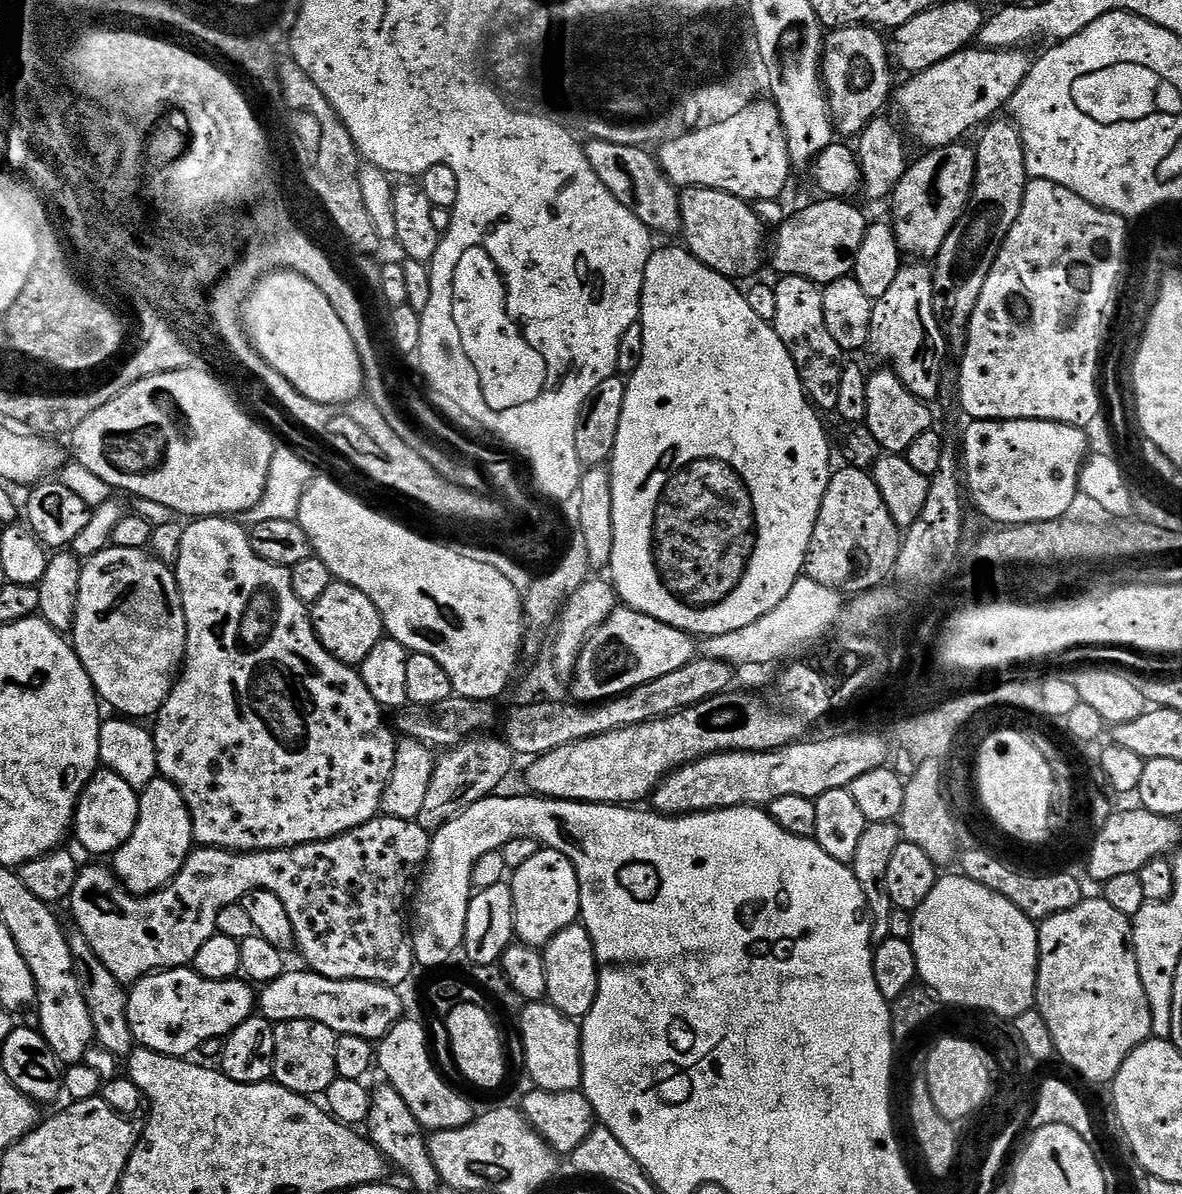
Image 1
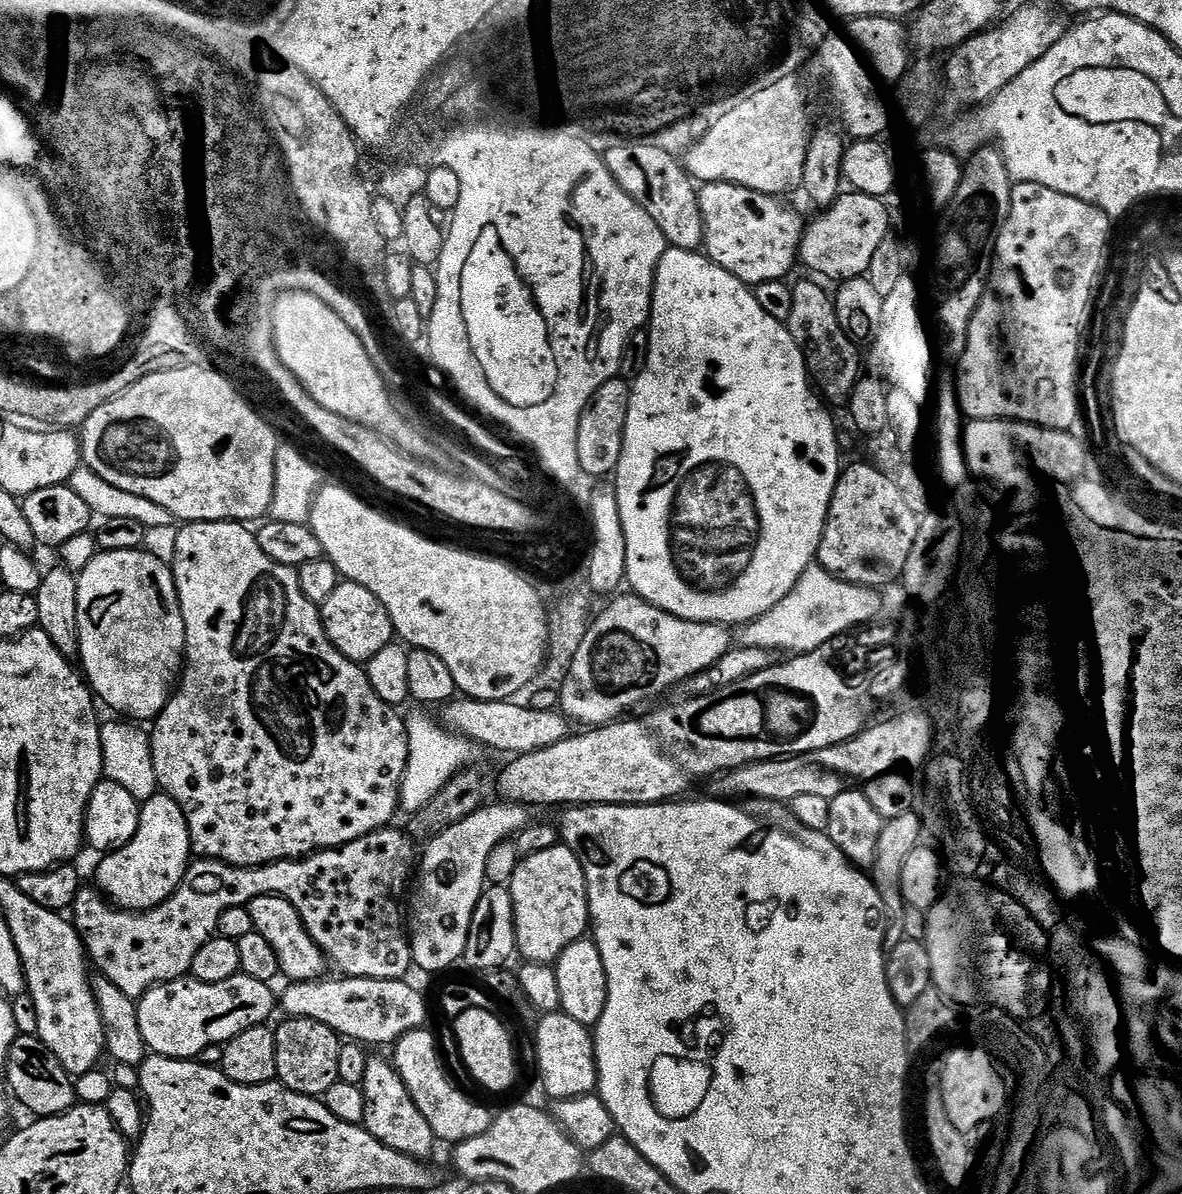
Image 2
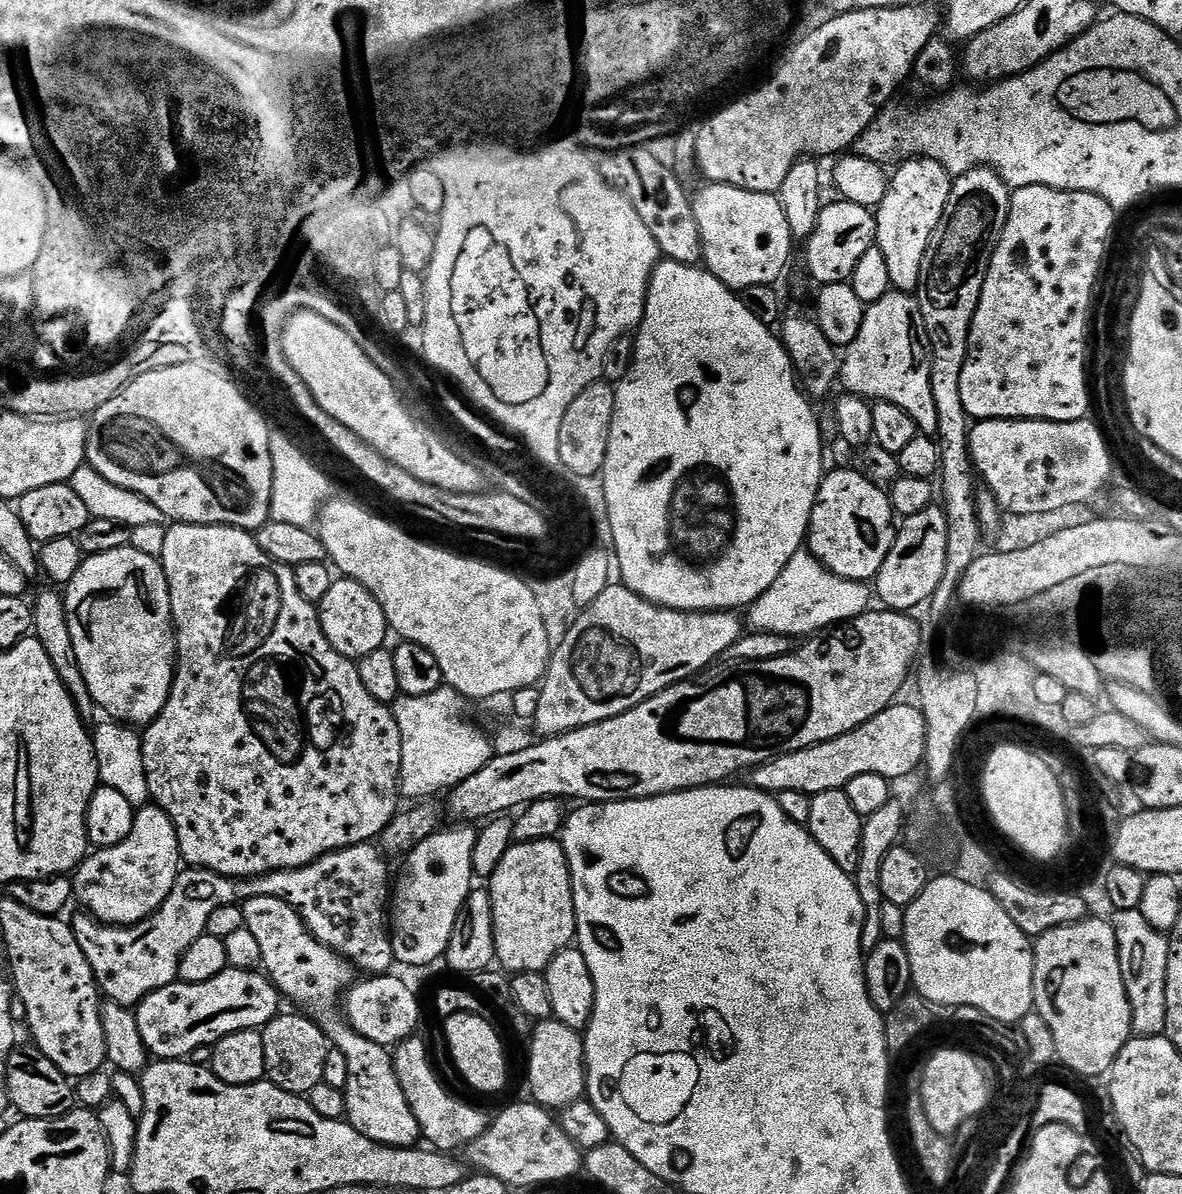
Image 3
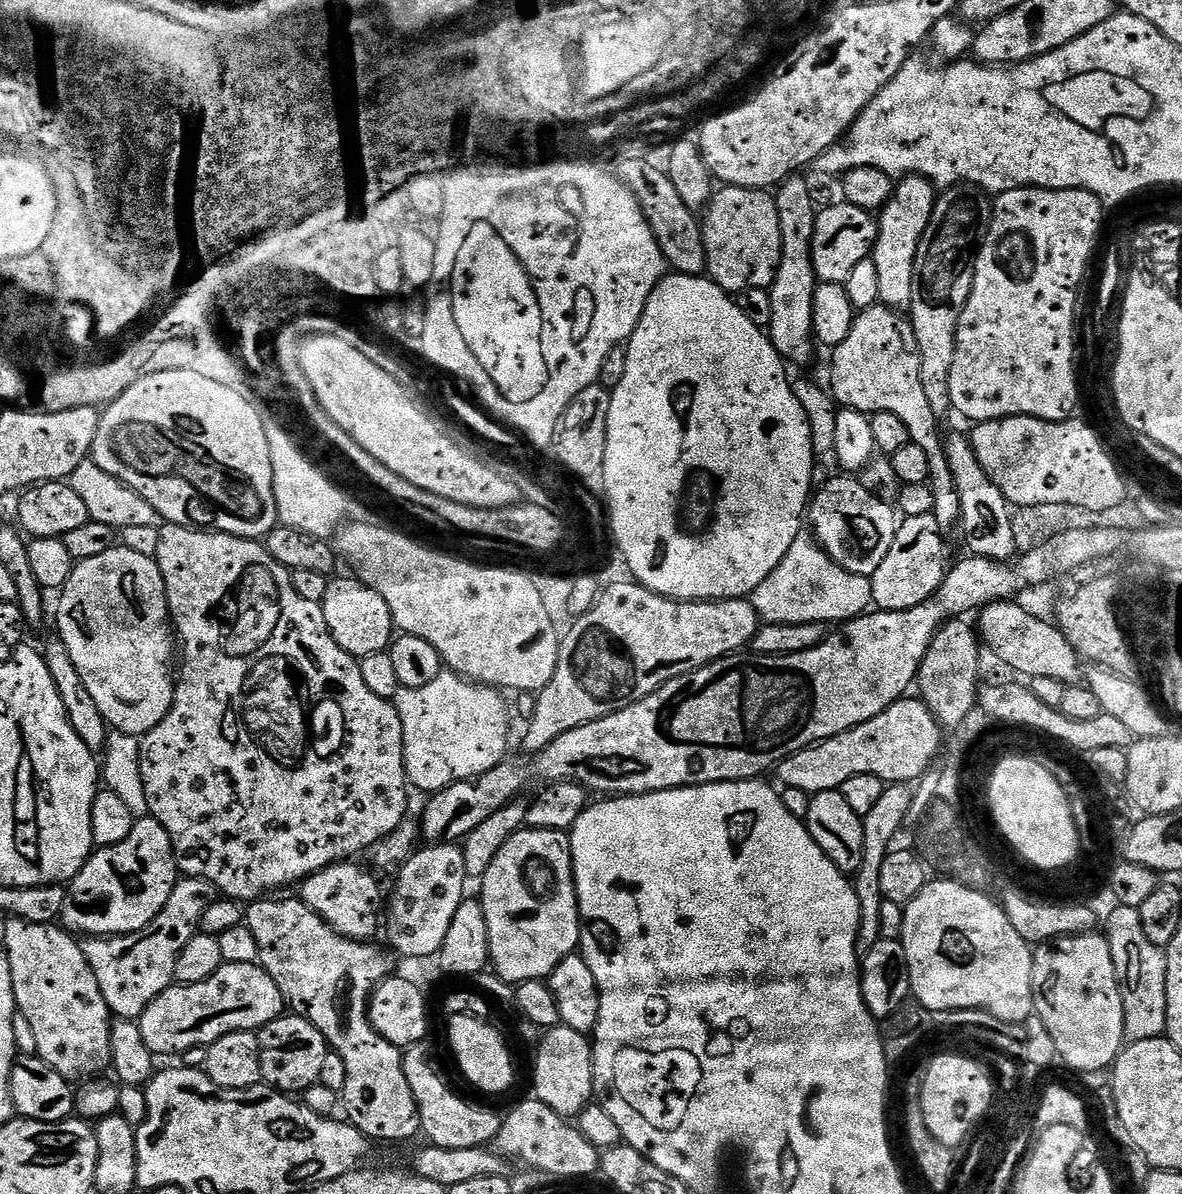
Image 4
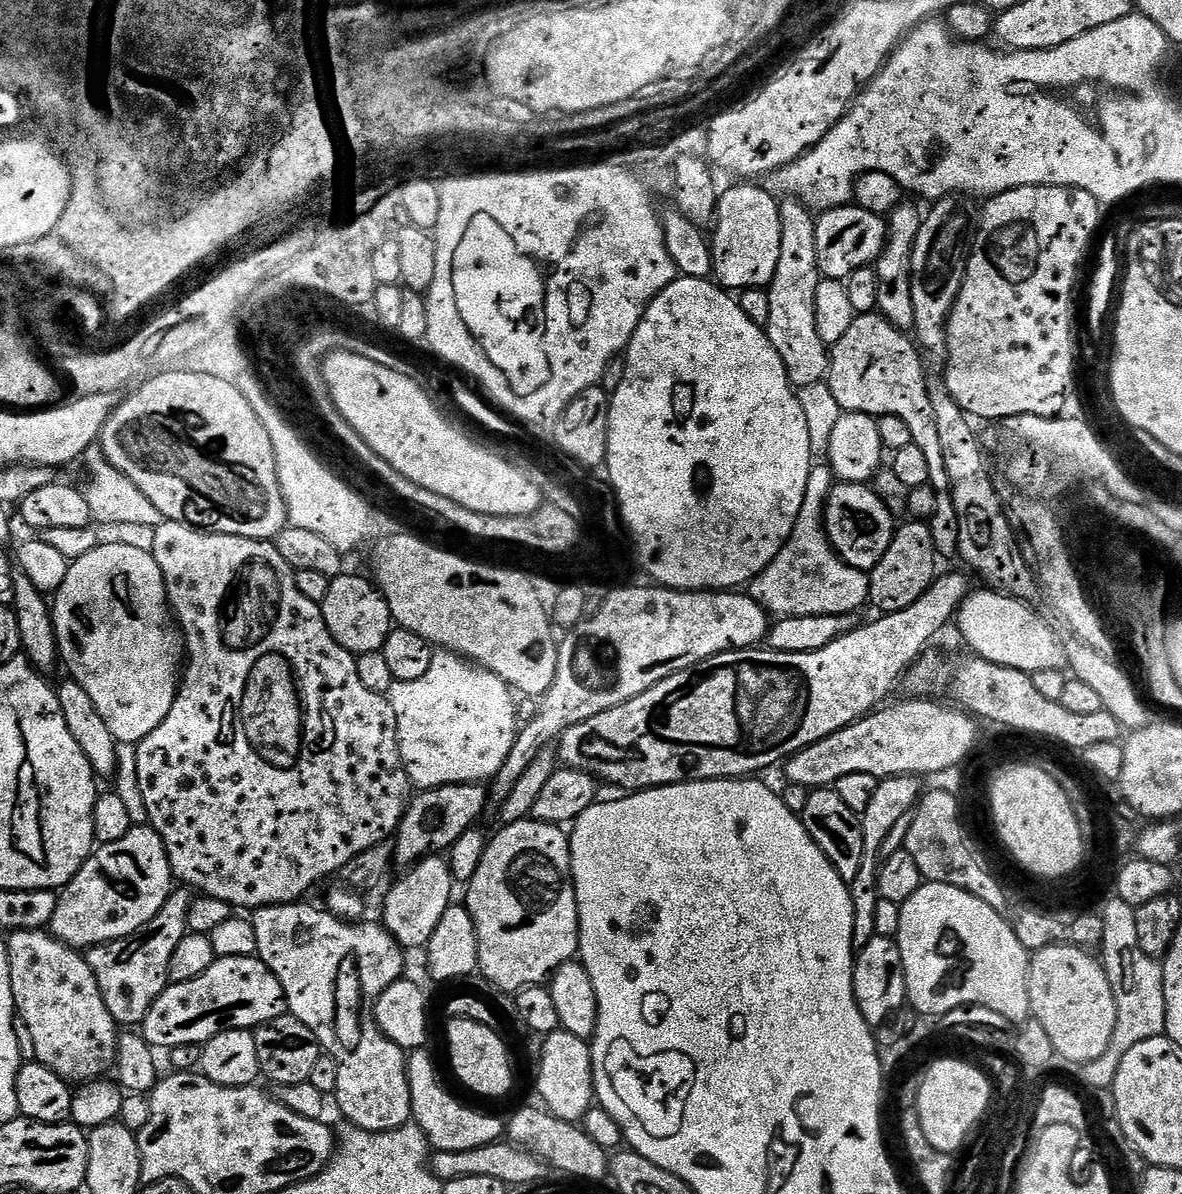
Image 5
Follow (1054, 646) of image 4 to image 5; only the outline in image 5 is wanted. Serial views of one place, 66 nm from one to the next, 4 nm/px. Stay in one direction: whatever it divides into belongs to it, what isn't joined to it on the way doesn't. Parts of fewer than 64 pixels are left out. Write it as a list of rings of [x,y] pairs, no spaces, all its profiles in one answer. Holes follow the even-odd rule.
[[[991,590],[992,592],[969,591],[968,596],[960,604],[960,611],[954,617],[955,627],[960,627],[960,634],[965,642],[973,648],[979,659],[1006,666],[1010,670],[1022,670],[1029,674],[1042,670],[1061,670],[1065,667],[1065,641],[1059,634],[1031,608],[1031,603],[1017,599],[1004,590]]]

